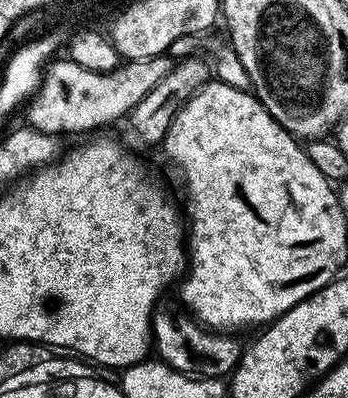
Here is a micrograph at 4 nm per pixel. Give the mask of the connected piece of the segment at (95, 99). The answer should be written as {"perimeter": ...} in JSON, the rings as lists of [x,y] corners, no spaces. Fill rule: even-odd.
{"perimeter":[[[164,54],[148,60],[129,60],[112,72],[86,69],[70,58],[52,59],[42,70],[39,87],[26,101],[26,123],[46,135],[60,137],[61,132],[91,132],[114,120],[122,121],[171,72],[173,60],[169,57]]]}

